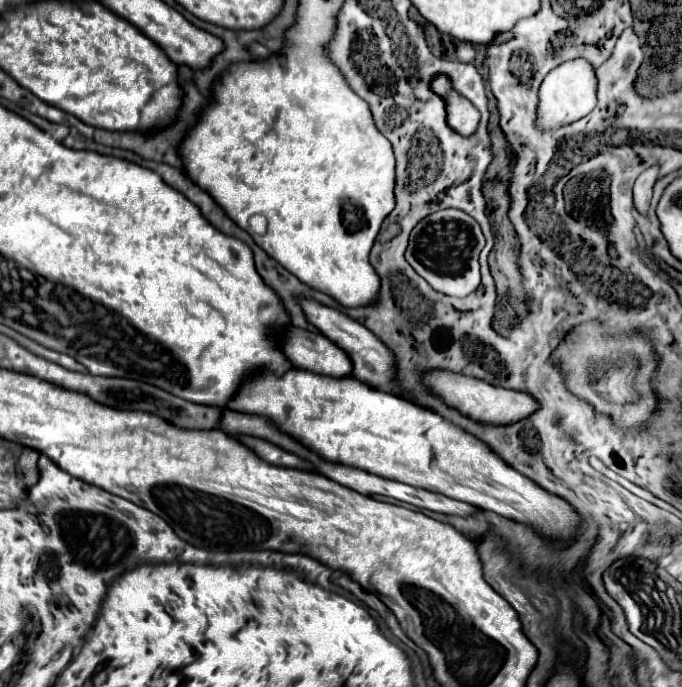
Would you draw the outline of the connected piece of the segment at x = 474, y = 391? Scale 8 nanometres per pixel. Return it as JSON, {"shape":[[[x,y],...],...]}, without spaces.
{"shape":[[[430,371],[430,375],[426,375],[426,383],[448,405],[452,405],[454,409],[466,413],[468,417],[484,421],[484,423],[494,423],[494,425],[516,423],[516,421],[524,419],[526,415],[530,415],[538,409],[538,403],[526,393],[500,389],[500,387],[488,385],[486,381],[478,381],[474,377],[464,377],[464,375],[454,375],[450,371]]]}

